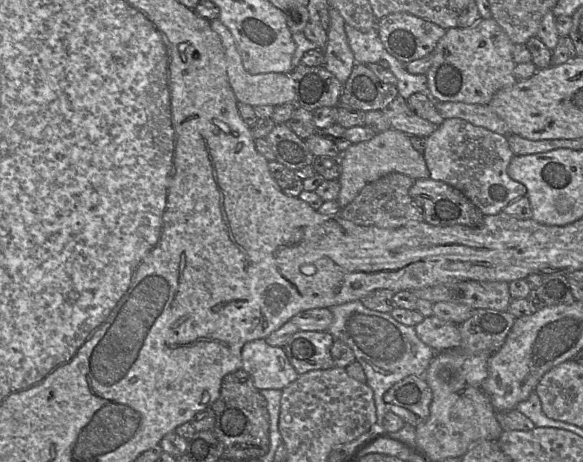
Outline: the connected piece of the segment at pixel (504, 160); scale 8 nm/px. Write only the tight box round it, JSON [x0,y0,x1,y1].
[424,118,527,216]

